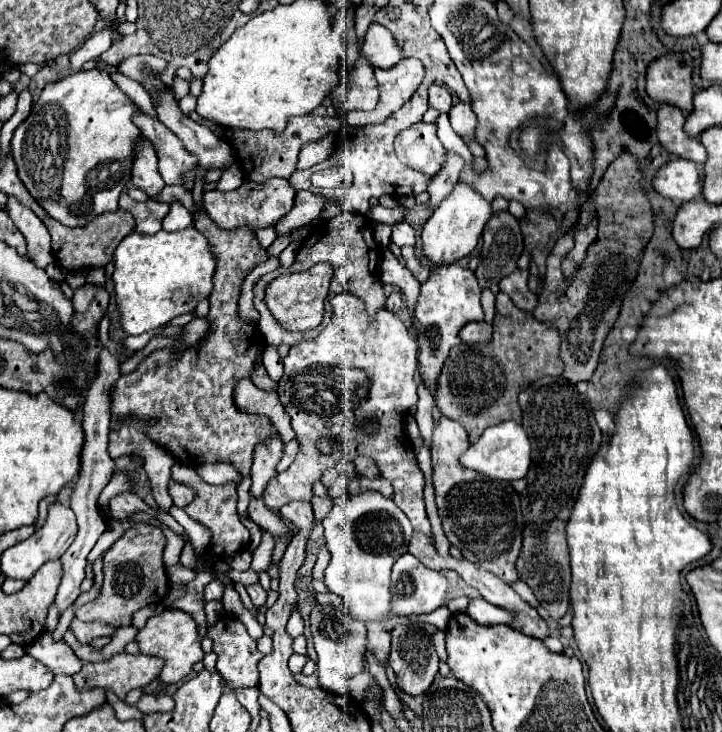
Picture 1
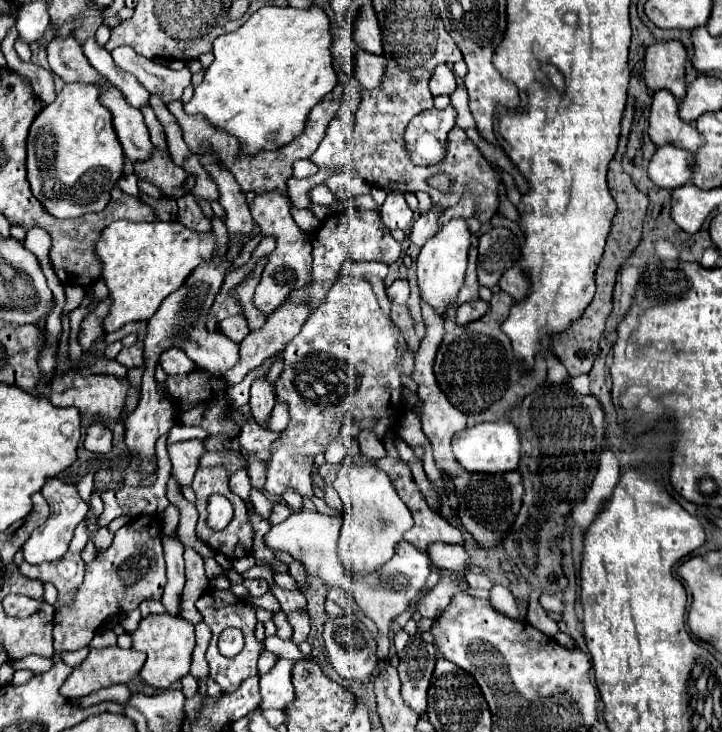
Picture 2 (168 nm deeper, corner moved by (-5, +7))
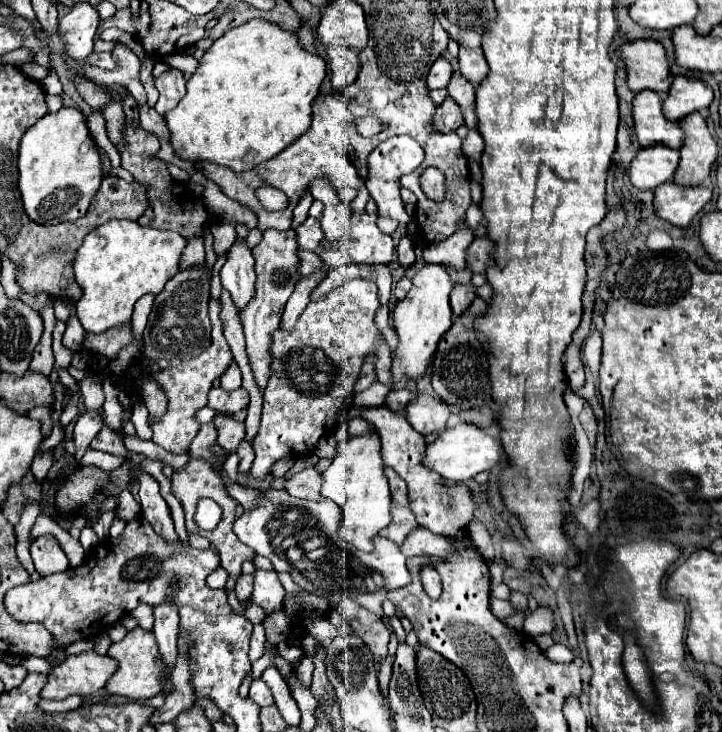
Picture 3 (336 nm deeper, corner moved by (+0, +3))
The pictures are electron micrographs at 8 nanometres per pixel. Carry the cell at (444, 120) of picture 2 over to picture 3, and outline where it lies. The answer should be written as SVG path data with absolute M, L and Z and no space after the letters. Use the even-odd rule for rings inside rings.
M445 99L443 105L437 107L433 119L431 119L431 127L437 131L437 133L451 133L455 131L457 127L463 125L463 115L461 115L461 109L459 105L455 105L453 99Z

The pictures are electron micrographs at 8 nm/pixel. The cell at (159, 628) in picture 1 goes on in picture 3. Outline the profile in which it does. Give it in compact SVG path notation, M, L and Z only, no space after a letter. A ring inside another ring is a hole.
M141 627L131 629L123 641L111 645L109 655L119 661L119 671L105 687L109 693L125 695L131 699L151 699L159 695L159 685L163 685L163 673L167 673L167 669L163 669L163 661L159 661L159 645L155 645L155 635L151 631Z

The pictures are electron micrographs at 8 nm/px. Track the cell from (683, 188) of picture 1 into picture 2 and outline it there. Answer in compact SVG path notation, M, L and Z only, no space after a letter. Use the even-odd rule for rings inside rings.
M664 145L658 147L656 153L652 155L648 165L648 177L656 187L676 189L690 181L692 163L694 153L674 145Z

